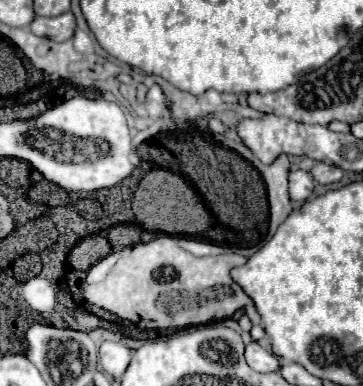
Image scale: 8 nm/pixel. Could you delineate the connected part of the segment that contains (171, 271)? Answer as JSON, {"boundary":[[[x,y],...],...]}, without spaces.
{"boundary":[[[160,235],[154,241],[124,249],[122,257],[118,257],[120,253],[110,253],[88,269],[82,299],[126,321],[132,321],[140,329],[180,329],[190,325],[206,325],[212,321],[230,319],[236,311],[244,311],[252,325],[260,323],[260,315],[252,299],[230,277],[230,269],[246,261],[242,255],[228,253],[194,257],[178,247],[176,237]]]}

